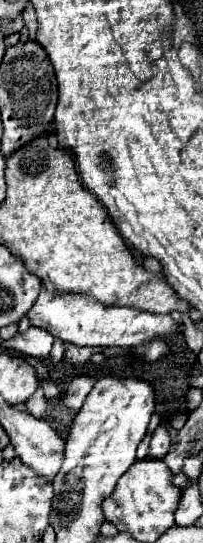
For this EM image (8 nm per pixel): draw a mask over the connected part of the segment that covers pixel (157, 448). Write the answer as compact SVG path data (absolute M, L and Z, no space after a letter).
M159 425L153 433L149 457L163 457L169 451L169 429L165 425Z

